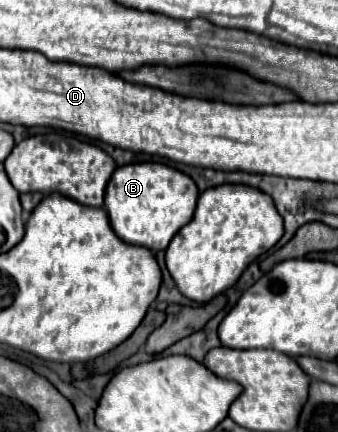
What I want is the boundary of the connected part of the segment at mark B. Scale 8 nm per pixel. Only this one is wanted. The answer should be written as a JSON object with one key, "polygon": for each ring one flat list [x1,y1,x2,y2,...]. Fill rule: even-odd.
{"polygon":[[131,163,117,167,107,183,105,211,119,239,151,251,167,249,173,235,191,221,197,205,197,185,185,173,163,163]]}

